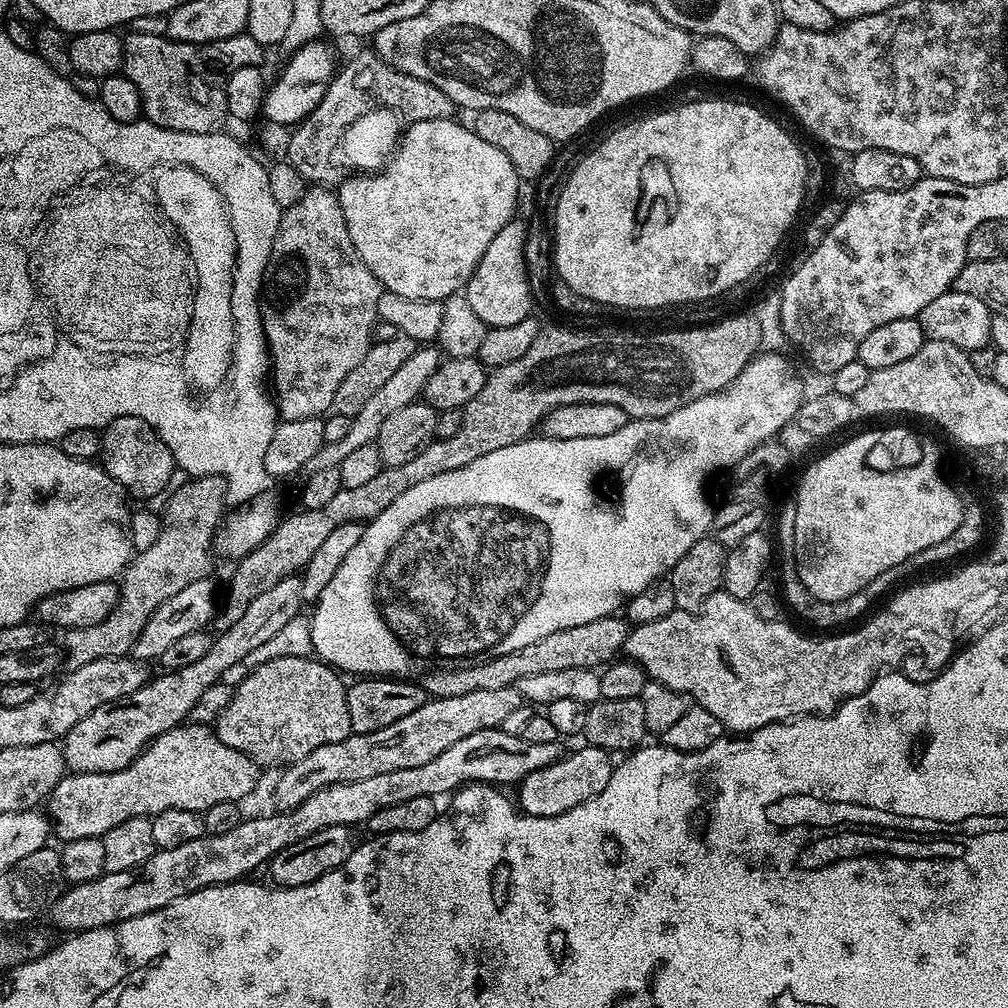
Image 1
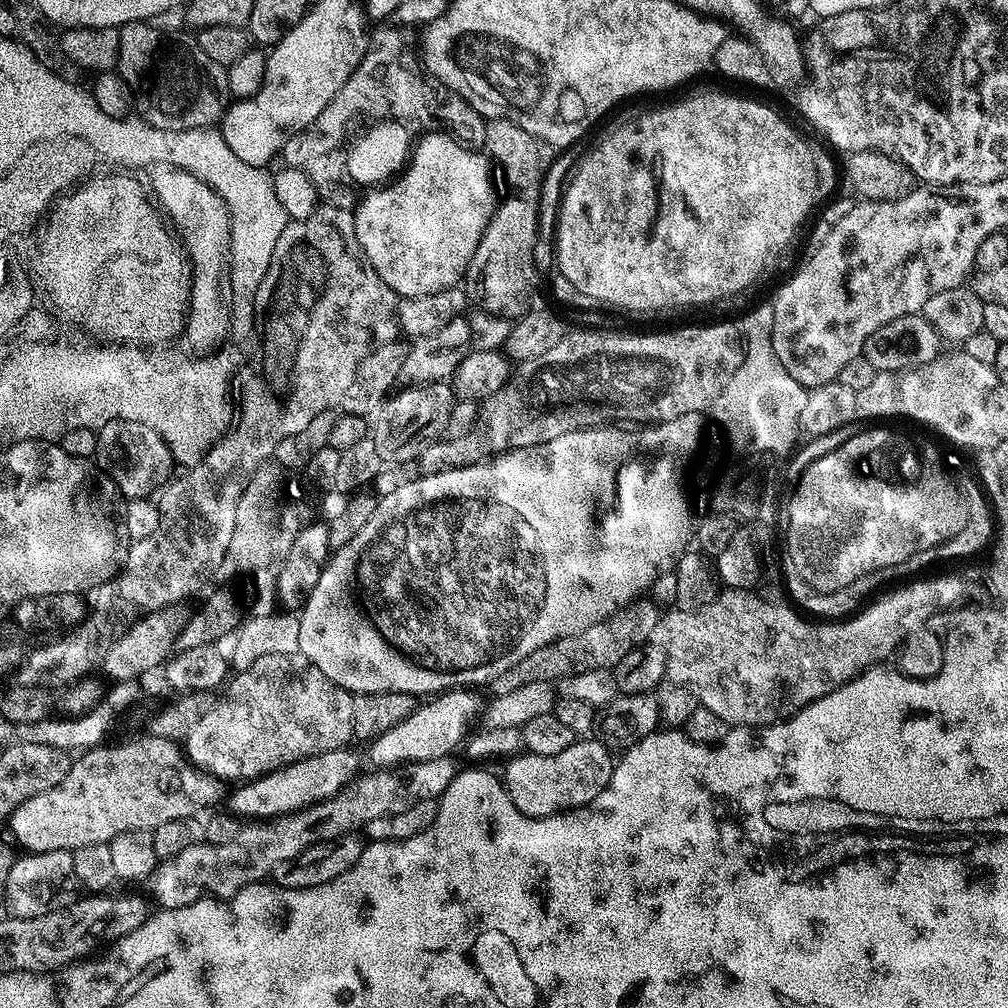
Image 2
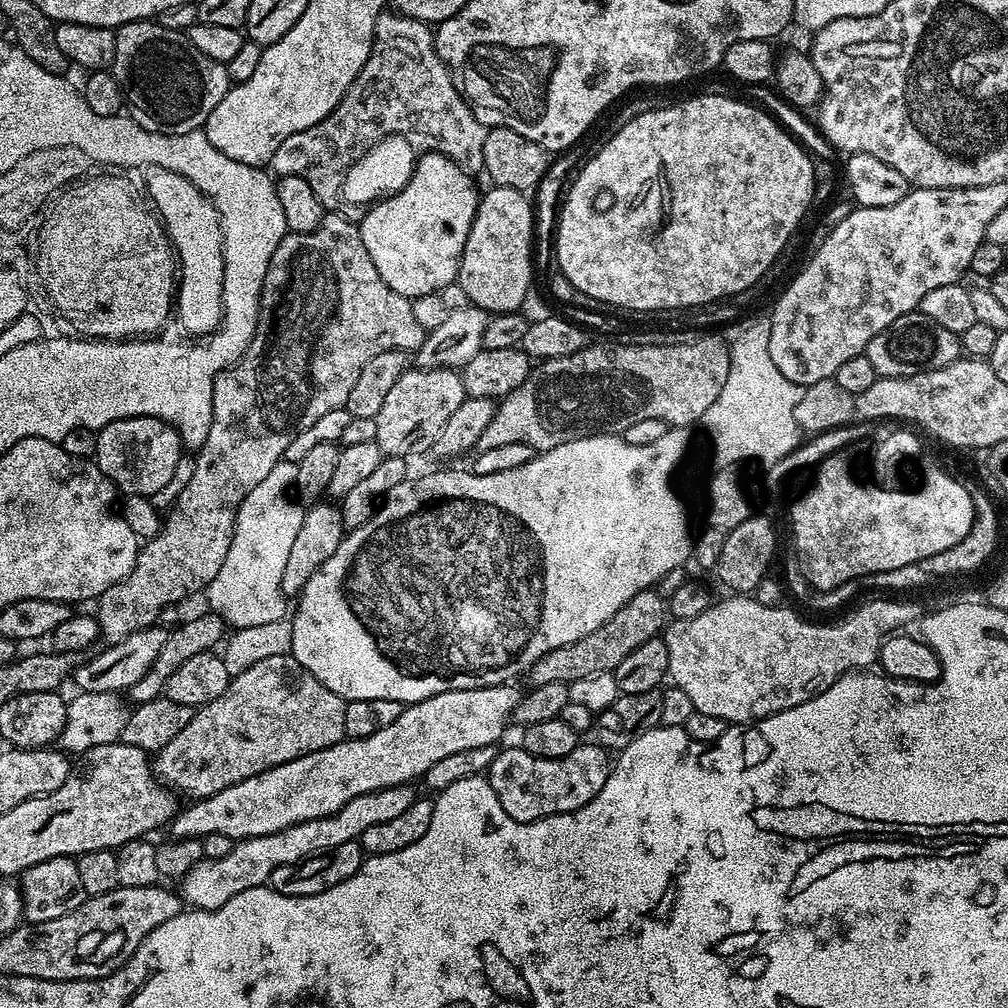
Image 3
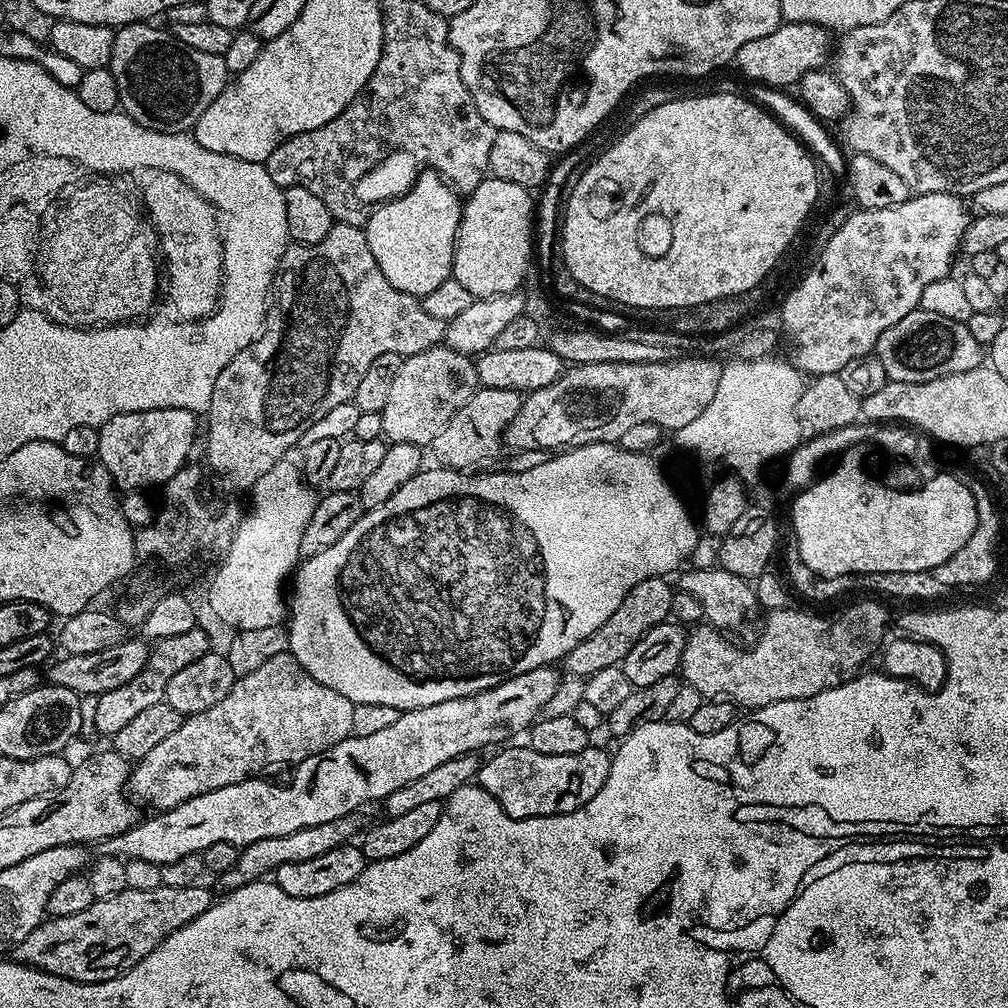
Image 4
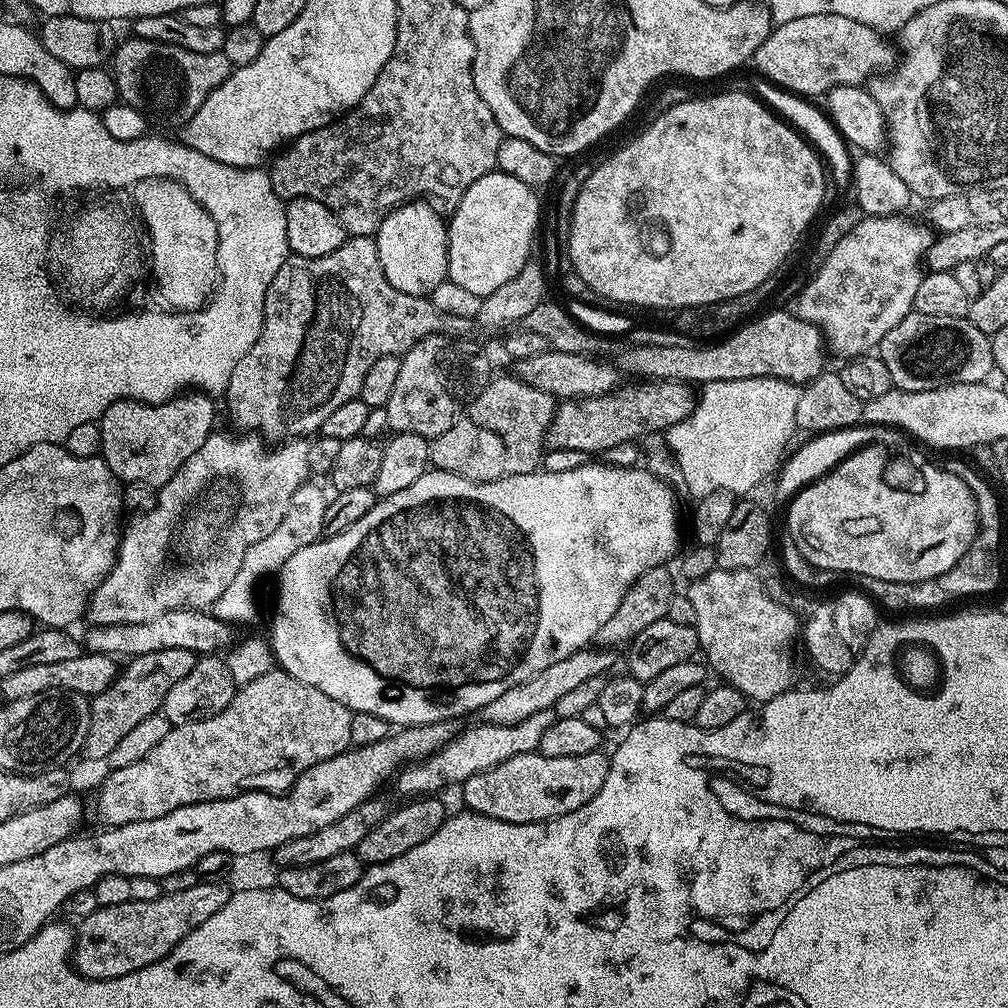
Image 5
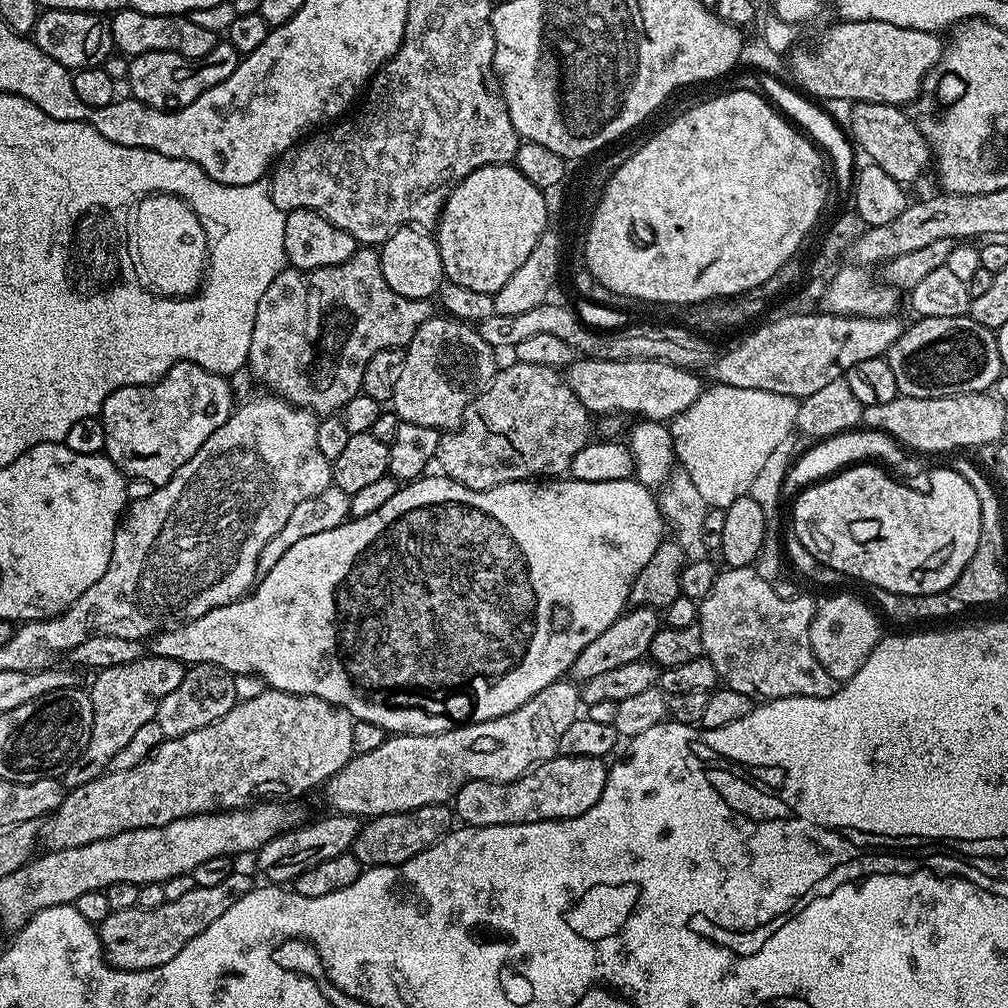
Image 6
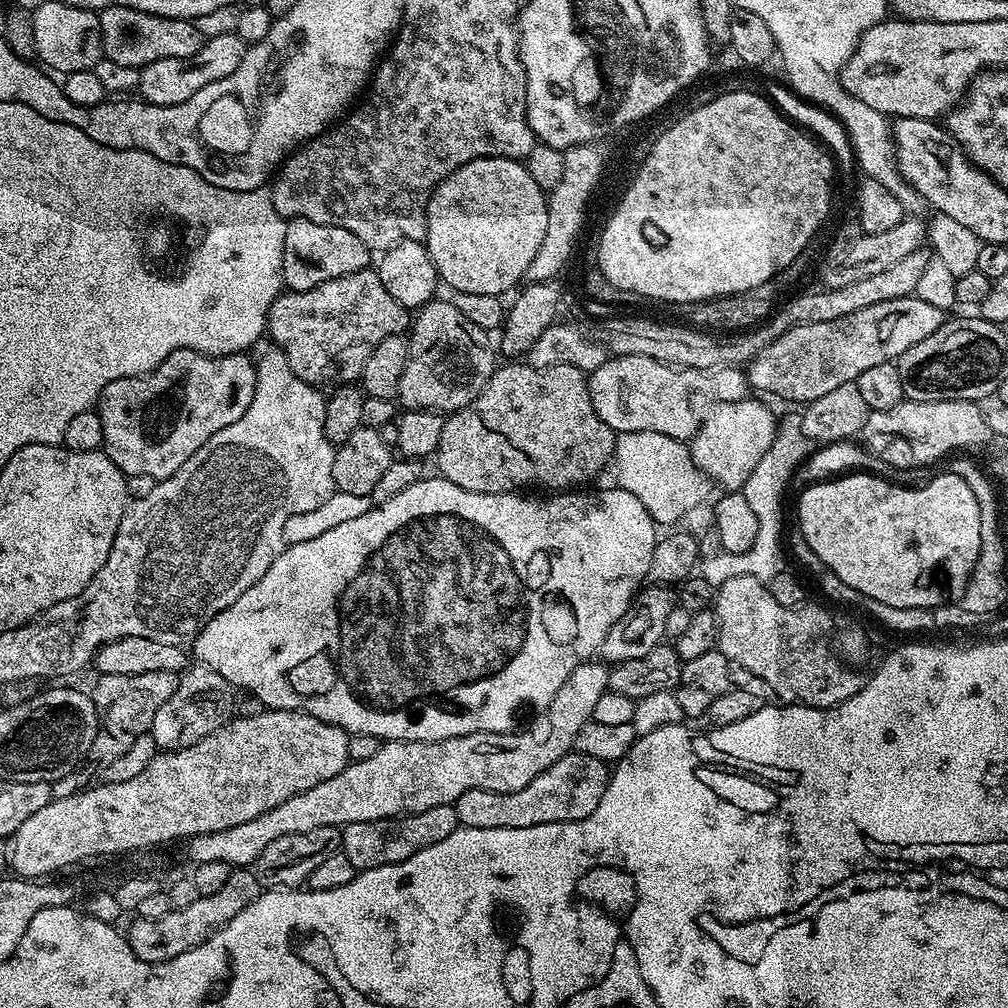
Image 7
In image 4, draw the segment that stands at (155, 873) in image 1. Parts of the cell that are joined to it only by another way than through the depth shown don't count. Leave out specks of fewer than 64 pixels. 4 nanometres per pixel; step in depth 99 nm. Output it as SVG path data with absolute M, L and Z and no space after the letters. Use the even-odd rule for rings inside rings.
M353 814L334 818L334 822L322 822L322 826L310 826L294 830L294 834L282 834L278 838L262 838L253 844L243 845L236 864L228 872L223 873L225 889L241 888L243 884L250 884L254 880L275 873L276 868L286 862L306 862L306 858L318 858L318 854L326 854L326 850L334 850L349 843L361 831L362 823L360 824L358 817L359 815Z

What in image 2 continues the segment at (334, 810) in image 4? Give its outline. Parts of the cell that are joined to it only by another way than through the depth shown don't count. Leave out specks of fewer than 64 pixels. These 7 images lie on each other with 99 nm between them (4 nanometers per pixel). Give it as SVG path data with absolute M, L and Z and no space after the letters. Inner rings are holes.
M448 690L437 695L429 704L421 703L398 726L390 731L383 732L376 737L374 747L380 755L380 764L384 766L399 766L410 764L417 760L433 760L455 753L455 748L461 747L465 739L464 727L468 724L468 718L476 710L476 700L466 690ZM347 751L327 752L321 756L311 756L293 764L287 764L277 772L257 776L255 780L241 783L232 796L231 811L240 818L271 818L285 816L287 812L297 812L312 804L325 800L344 787L350 779Z

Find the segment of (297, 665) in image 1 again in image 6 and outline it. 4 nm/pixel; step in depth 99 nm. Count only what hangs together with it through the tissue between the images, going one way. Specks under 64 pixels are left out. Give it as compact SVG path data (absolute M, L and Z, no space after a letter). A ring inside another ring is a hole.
M265 687L264 692L259 694L258 698L237 702L218 722L214 722L210 726L202 726L202 730L194 730L190 734L182 734L173 740L166 738L141 764L134 766L134 770L107 771L104 775L94 778L82 786L71 789L65 795L63 802L56 807L56 811L47 817L46 823L48 823L48 828L46 824L42 832L43 843L45 840L48 843L47 847L52 850L66 850L74 846L86 846L90 842L98 842L102 838L110 838L114 834L122 834L135 828L166 826L170 822L181 820L184 816L199 816L201 814L222 812L234 808L245 809L259 797L256 795L259 794L260 787L263 784L269 784L272 788L285 788L288 792L308 792L311 788L316 787L316 789L319 789L327 784L331 776L338 774L338 770L342 770L342 766L346 766L346 762L352 759L354 755L352 750L354 746L352 721L351 714L345 708L340 708L338 705L326 702L317 696L299 696L298 694L290 694L289 692L279 692L276 688Z

